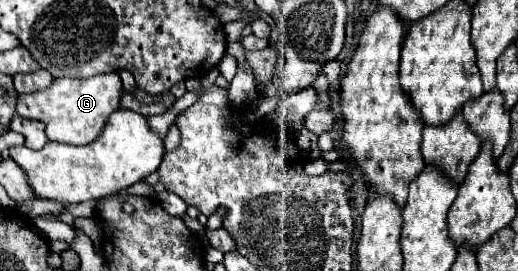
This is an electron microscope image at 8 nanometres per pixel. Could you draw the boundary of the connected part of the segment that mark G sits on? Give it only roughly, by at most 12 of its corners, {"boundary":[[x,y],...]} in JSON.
{"boundary":[[114,72],[18,96],[54,142],[84,146],[120,108]]}

